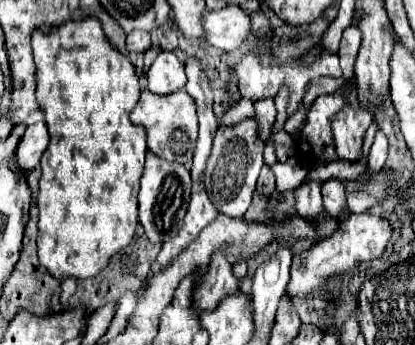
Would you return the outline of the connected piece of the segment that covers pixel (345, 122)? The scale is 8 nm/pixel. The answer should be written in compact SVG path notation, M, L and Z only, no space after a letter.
M353 88L353 96L347 102L347 108L333 118L333 136L335 136L335 148L339 152L339 158L343 160L357 160L361 154L361 144L365 130L373 122L373 116L369 110L359 108L357 92Z

